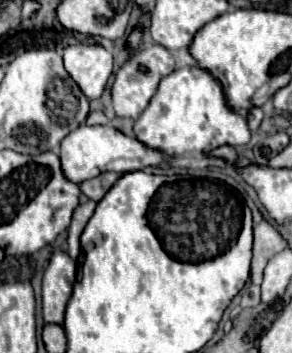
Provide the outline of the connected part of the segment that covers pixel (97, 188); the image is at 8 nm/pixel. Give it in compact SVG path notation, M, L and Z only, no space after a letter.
M102 173L102 175L98 175L98 177L94 177L94 179L88 179L88 181L84 181L82 185L80 185L80 191L82 191L82 195L86 195L88 199L92 199L92 201L100 201L112 187L114 187L114 183L118 181L118 177L122 177L124 173Z

